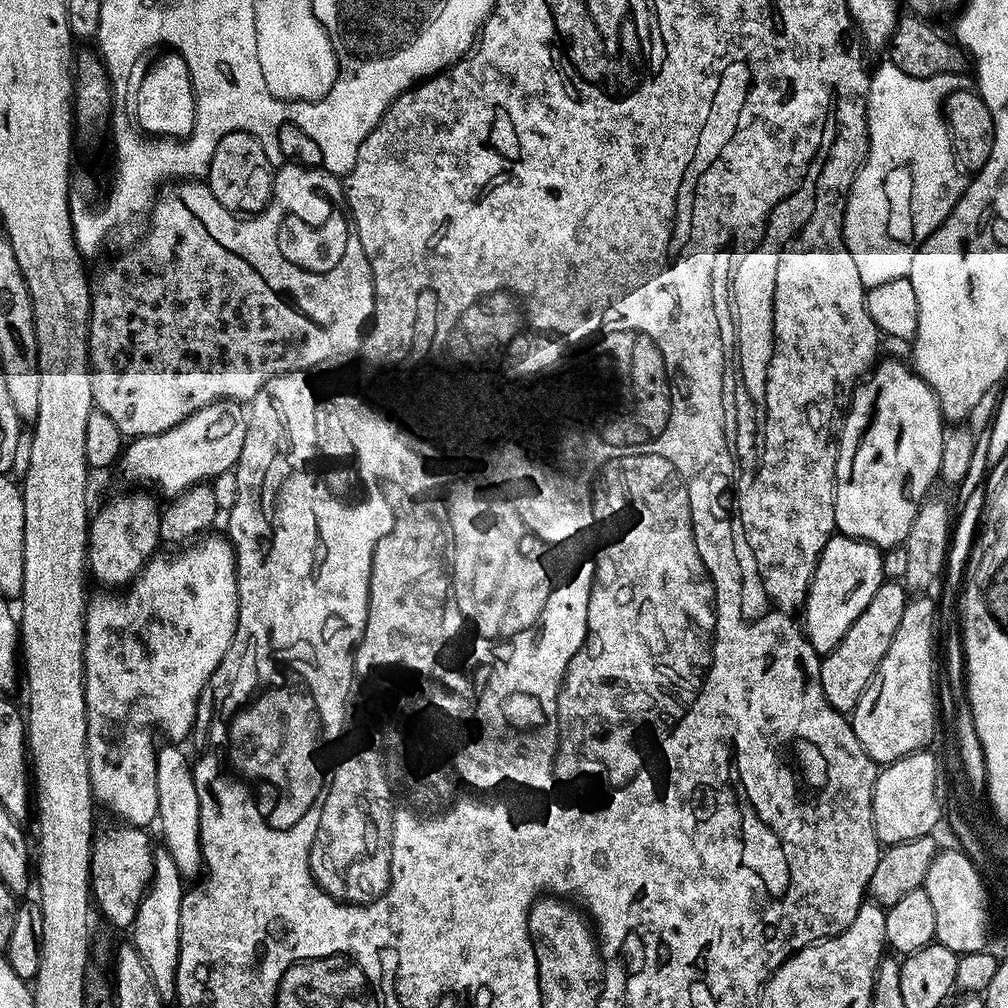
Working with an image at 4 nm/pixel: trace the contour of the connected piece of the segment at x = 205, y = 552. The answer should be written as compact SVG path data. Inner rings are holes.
M205 535L187 546L181 547L173 556L157 554L144 565L131 584L123 589L124 596L115 596L115 591L100 590L97 596L89 595L84 610L84 693L86 694L86 742L88 743L88 773L92 798L108 812L113 812L115 819L134 828L147 829L148 823L158 817L158 778L156 777L156 728L161 728L172 742L180 739L192 728L196 720L196 711L200 708L200 695L209 687L213 674L218 670L226 650L236 633L238 622L238 586L236 585L236 553L231 543L223 535Z

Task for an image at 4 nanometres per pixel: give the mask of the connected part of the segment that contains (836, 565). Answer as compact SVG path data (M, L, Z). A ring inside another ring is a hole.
M833 534L829 538L827 546L820 552L820 560L815 564L812 575L812 585L807 588L808 599L802 608L802 627L807 635L808 641L812 644L818 654L832 652L842 642L846 630L854 626L858 614L870 606L870 602L878 594L880 585L884 583L884 552L865 540L856 540L853 536L841 536Z

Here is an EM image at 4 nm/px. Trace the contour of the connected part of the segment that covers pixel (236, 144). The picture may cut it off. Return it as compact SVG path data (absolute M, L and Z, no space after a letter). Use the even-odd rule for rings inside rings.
M244 131L226 134L209 157L206 166L206 183L214 198L233 212L255 214L268 204L275 180L274 168L268 162L264 149L256 137Z

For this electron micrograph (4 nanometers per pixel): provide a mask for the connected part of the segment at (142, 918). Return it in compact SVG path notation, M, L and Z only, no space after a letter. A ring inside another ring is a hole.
M166 850L155 853L152 861L152 880L148 883L148 891L140 899L136 911L136 923L130 929L130 943L138 950L142 962L146 962L146 970L150 970L150 978L158 990L160 997L168 1002L178 992L178 950L180 949L180 931L178 918L182 898L186 891L185 877L174 866L174 858Z

